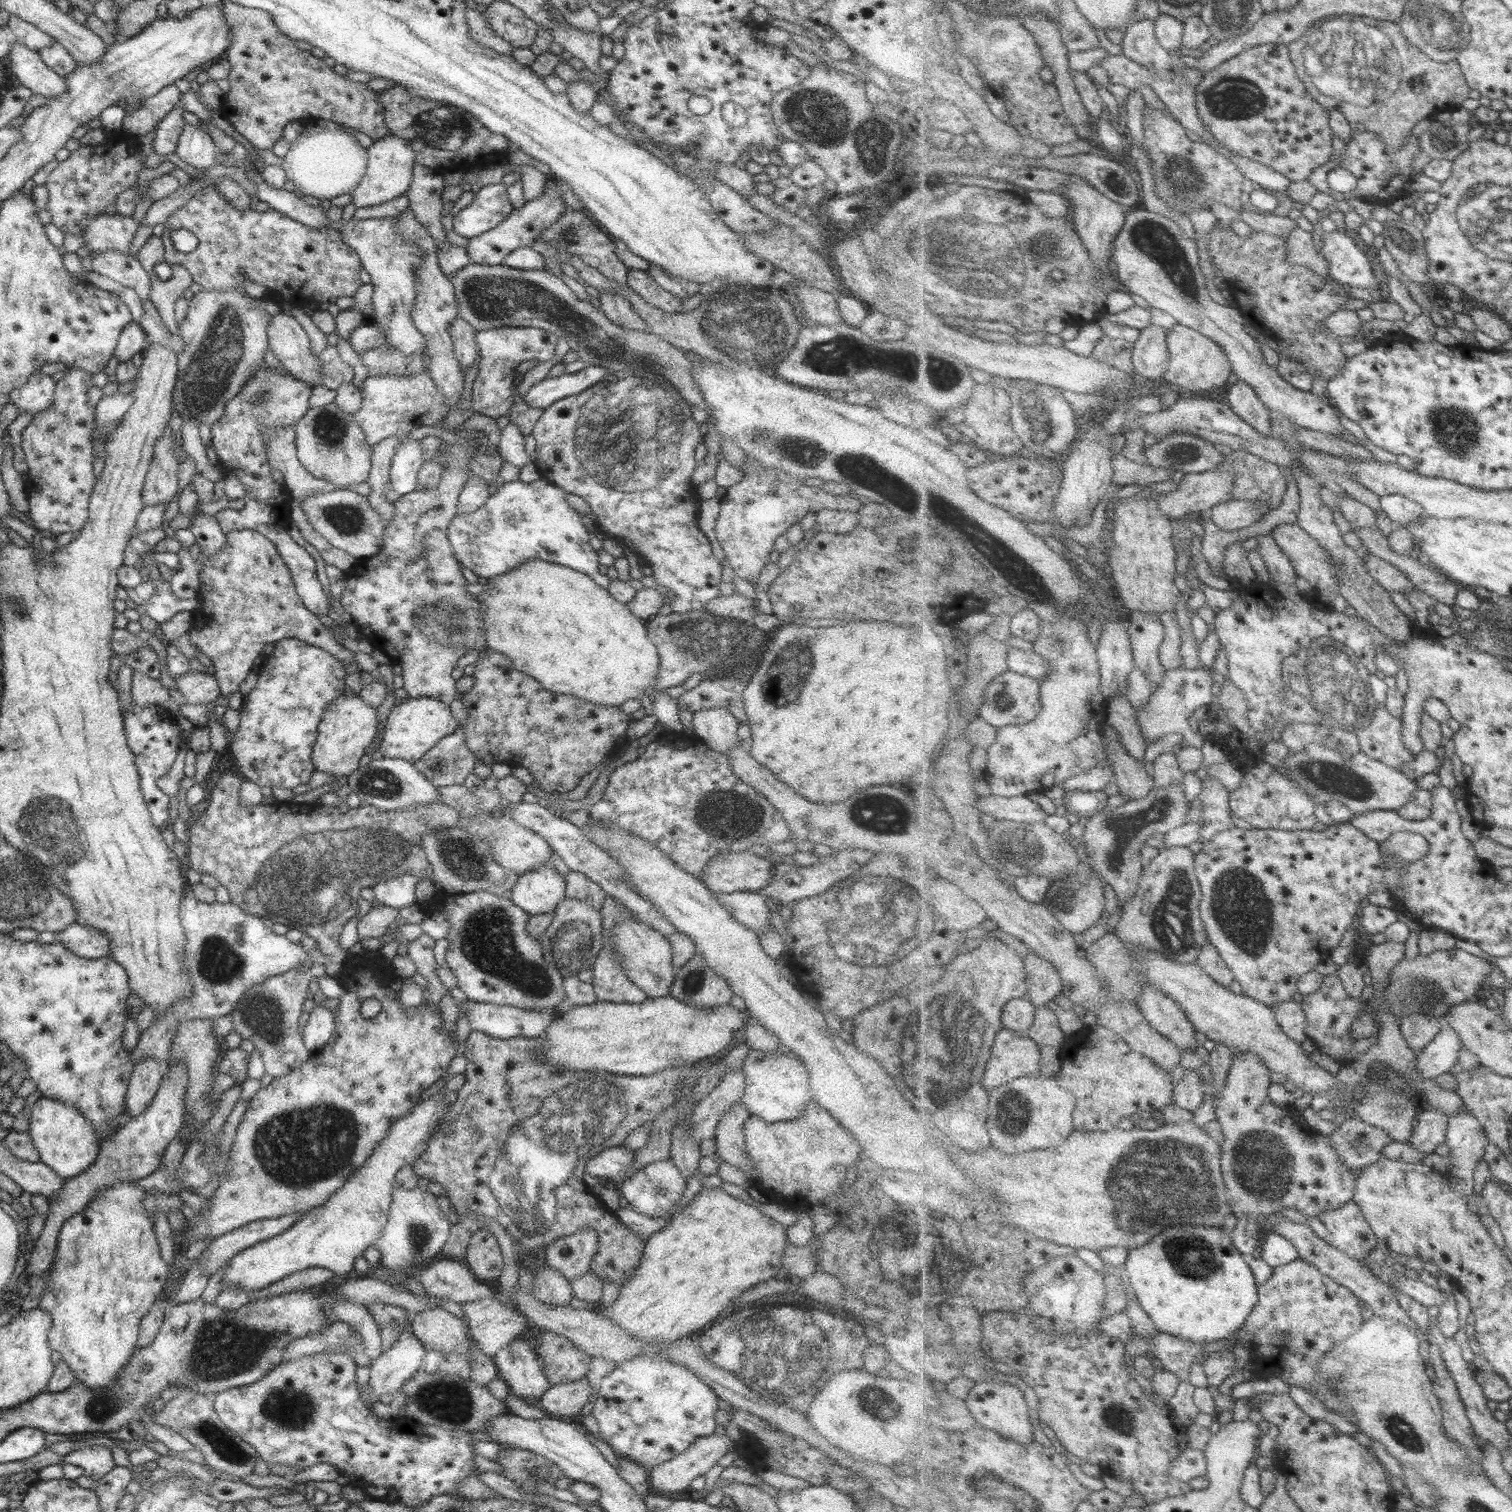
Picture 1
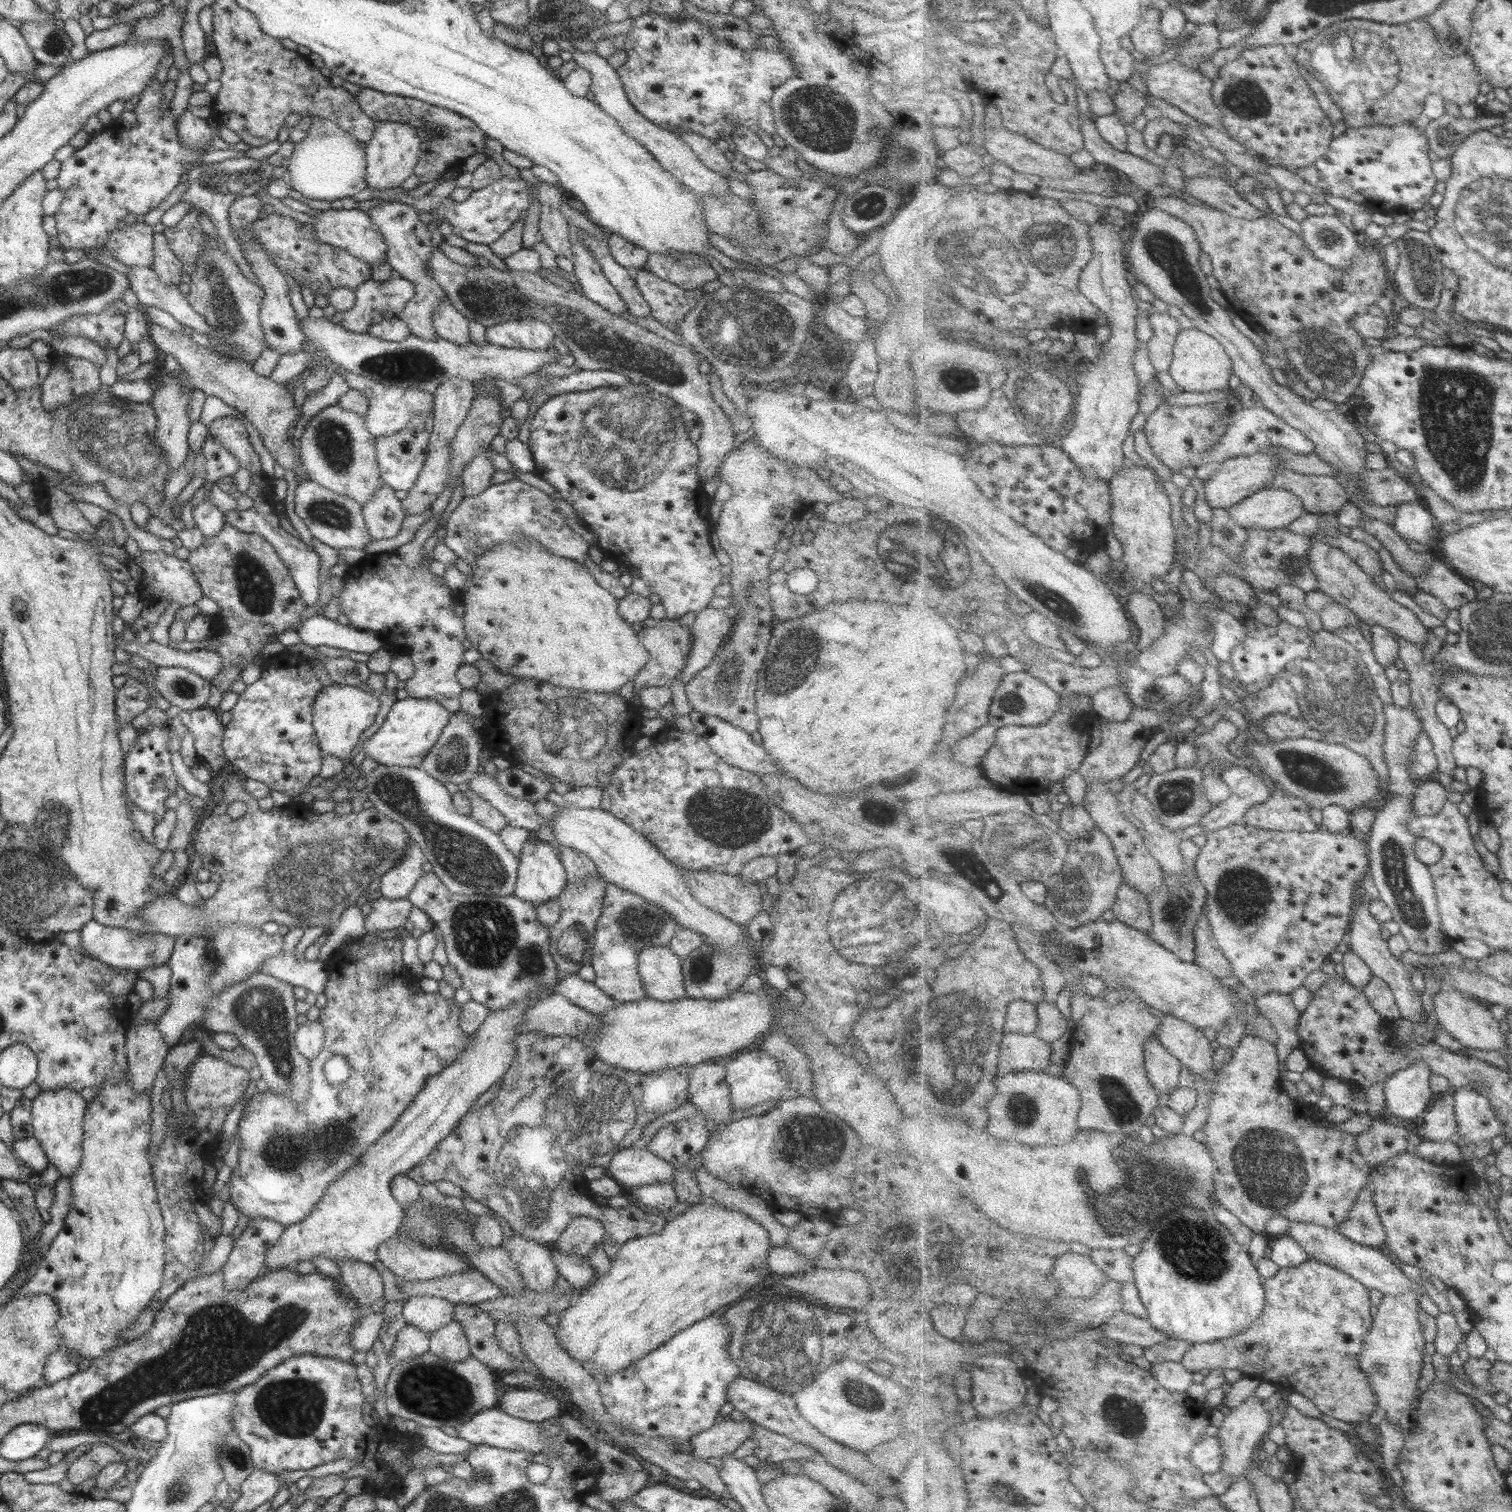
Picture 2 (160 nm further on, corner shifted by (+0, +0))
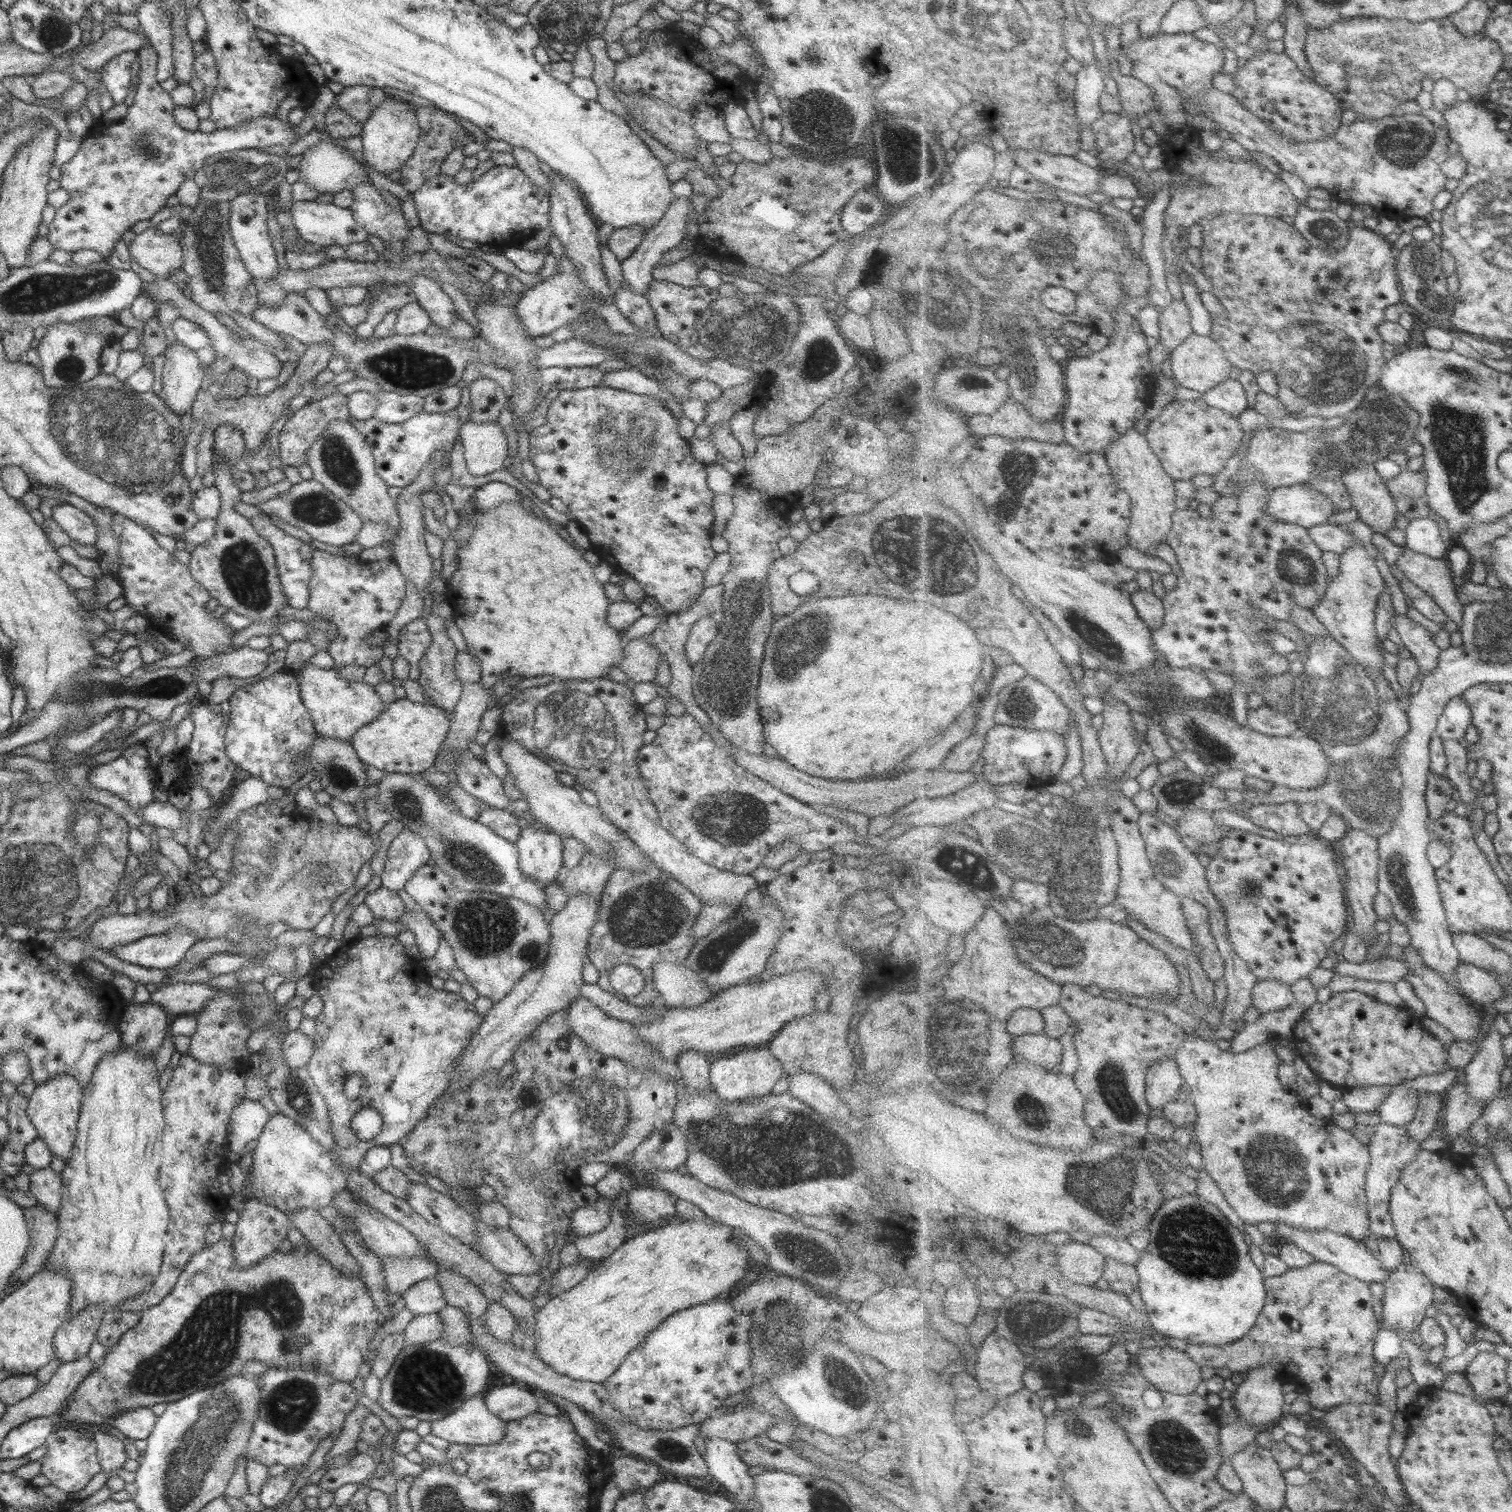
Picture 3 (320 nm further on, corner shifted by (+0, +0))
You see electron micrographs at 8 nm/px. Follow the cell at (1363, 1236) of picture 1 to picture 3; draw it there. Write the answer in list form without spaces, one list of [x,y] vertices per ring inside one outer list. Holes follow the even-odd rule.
[[[1384,1120],[1376,1127],[1372,1137],[1371,1156],[1373,1161],[1367,1180],[1367,1196],[1371,1216],[1371,1239],[1376,1237],[1397,1238],[1397,1224],[1393,1217],[1392,1196],[1394,1187],[1403,1176],[1403,1168],[1412,1164],[1417,1158],[1422,1146],[1409,1136],[1407,1126],[1395,1125]]]

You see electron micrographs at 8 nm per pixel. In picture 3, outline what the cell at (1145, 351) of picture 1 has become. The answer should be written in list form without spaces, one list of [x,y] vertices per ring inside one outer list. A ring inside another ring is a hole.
[[[1176,299],[1162,313],[1162,336],[1160,341],[1171,350],[1171,356],[1173,350],[1182,346],[1184,341],[1195,333],[1192,319],[1192,310],[1190,310],[1190,306],[1184,299]]]

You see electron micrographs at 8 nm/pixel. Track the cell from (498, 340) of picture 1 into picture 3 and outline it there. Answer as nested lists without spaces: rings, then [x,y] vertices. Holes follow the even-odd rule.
[[[565,250],[564,253],[565,255],[556,261],[558,273],[526,288],[516,304],[518,316],[521,316],[521,321],[526,325],[528,334],[532,338],[542,336],[542,334],[550,334],[555,328],[579,318],[586,309],[583,296],[585,294],[593,295],[592,289],[576,272],[572,259],[566,255]]]

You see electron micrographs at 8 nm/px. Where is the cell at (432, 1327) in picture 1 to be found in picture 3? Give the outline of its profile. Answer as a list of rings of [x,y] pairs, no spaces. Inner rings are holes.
[[[435,1277],[415,1282],[401,1294],[401,1297],[404,1298],[406,1306],[414,1316],[438,1313],[443,1306],[447,1305],[441,1285]]]

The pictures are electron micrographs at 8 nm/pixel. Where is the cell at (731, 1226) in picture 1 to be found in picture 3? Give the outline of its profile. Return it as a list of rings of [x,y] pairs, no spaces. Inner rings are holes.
[[[709,1217],[702,1220],[686,1221],[678,1219],[676,1221],[676,1223],[670,1223],[657,1229],[650,1229],[642,1235],[636,1235],[625,1240],[620,1245],[620,1248],[617,1248],[608,1258],[590,1268],[589,1273],[577,1285],[574,1285],[570,1290],[565,1290],[551,1297],[546,1305],[536,1309],[537,1313],[534,1315],[535,1329],[533,1332],[535,1343],[532,1342],[535,1350],[533,1352],[544,1364],[551,1366],[554,1372],[567,1376],[572,1380],[603,1384],[618,1370],[626,1355],[644,1341],[646,1336],[655,1328],[658,1328],[670,1315],[682,1309],[708,1302],[720,1296],[722,1292],[728,1292],[736,1282],[746,1276],[749,1256],[744,1247],[740,1245],[740,1231],[725,1224],[718,1224]]]

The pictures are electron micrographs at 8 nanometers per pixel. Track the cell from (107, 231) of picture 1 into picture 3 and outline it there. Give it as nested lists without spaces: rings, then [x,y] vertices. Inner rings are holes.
[[[150,226],[136,235],[129,254],[142,268],[147,268],[157,278],[168,278],[175,270],[183,268],[183,248],[176,233],[164,234],[157,226]]]

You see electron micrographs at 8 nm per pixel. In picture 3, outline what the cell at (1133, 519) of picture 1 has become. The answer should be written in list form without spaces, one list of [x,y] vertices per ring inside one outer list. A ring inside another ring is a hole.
[[[1136,428],[1126,432],[1126,436],[1122,436],[1122,440],[1114,444],[1114,448],[1110,448],[1107,460],[1118,485],[1132,496],[1133,516],[1129,530],[1131,546],[1149,556],[1156,546],[1166,543],[1173,532],[1173,517],[1178,511],[1177,481],[1166,471],[1161,458],[1154,453],[1147,433],[1142,434]]]

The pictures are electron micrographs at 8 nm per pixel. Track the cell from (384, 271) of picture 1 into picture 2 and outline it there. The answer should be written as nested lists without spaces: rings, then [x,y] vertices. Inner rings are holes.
[[[330,209],[320,211],[311,215],[316,239],[324,244],[330,244],[341,249],[346,249],[357,259],[370,263],[372,268],[378,265],[382,260],[387,261],[386,244],[383,243],[382,235],[374,229],[374,225],[366,212],[360,209]]]

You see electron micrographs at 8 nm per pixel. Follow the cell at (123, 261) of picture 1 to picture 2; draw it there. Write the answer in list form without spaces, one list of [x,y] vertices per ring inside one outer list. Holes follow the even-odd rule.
[[[132,266],[131,269],[132,272],[130,275],[126,275],[129,280],[129,288],[136,293],[140,304],[163,310],[172,315],[180,324],[189,326],[192,330],[196,330],[196,332],[202,334],[202,336],[209,336],[211,326],[206,322],[206,319],[202,318],[200,314],[189,305],[187,295],[178,289],[178,285],[164,284],[150,267]]]

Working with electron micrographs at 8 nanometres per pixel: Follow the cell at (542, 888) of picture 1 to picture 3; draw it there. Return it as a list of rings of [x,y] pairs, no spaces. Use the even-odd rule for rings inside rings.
[[[538,821],[523,824],[515,842],[519,854],[519,867],[524,875],[534,879],[542,888],[553,883],[563,874],[563,839]]]

